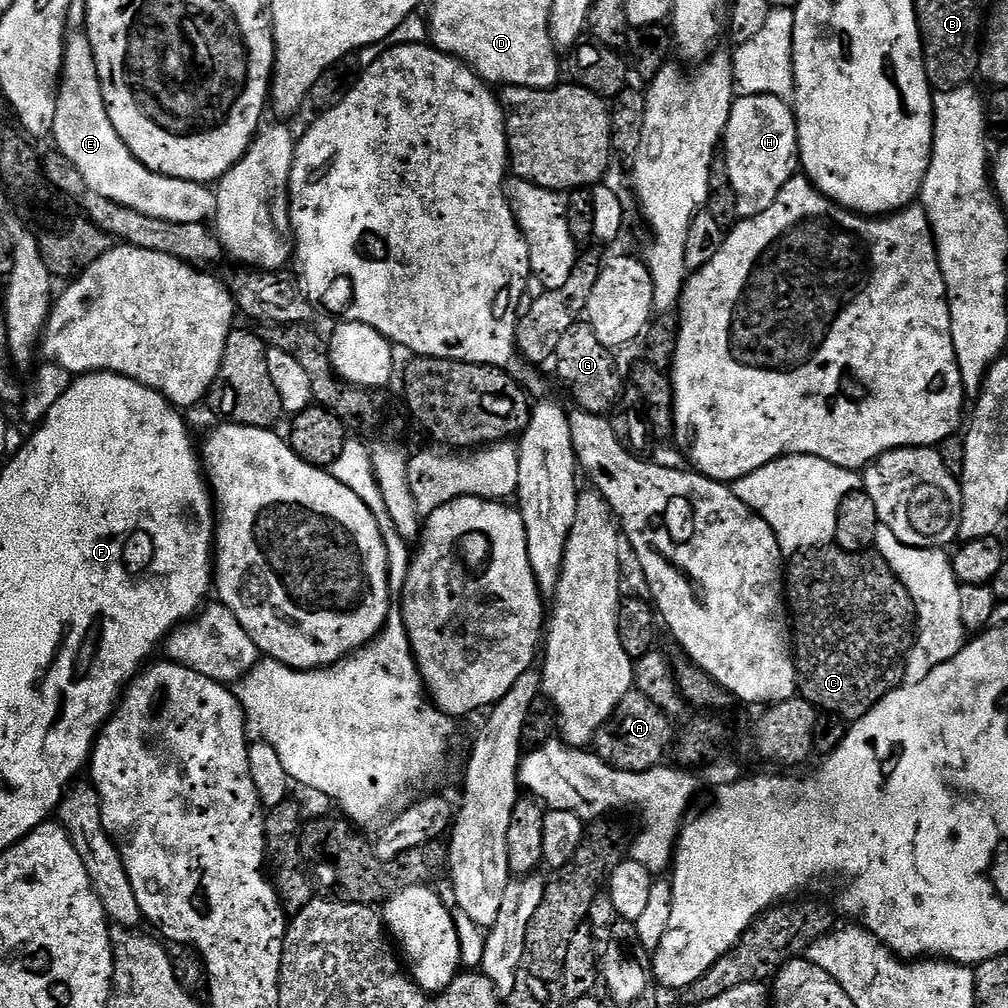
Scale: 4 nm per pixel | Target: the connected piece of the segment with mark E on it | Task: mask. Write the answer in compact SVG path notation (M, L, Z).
M69 31L64 41L64 71L60 78L60 86L56 94L56 113L51 139L56 140L59 155L66 157L82 174L88 183L88 192L110 198L130 210L138 210L142 214L150 214L150 218L162 218L166 222L179 224L203 224L215 213L216 194L207 184L195 184L189 180L169 180L152 172L142 162L134 158L134 154L118 138L118 130L110 122L110 114L106 110L106 102L102 94L102 86L98 78L98 66L94 62L94 50L90 46L87 31Z

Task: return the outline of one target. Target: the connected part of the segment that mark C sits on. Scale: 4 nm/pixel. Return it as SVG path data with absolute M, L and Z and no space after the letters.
M835 546L805 548L797 552L786 564L786 604L790 609L790 628L794 633L794 655L796 658L796 674L798 692L805 700L809 700L817 710L832 713L848 722L862 719L865 714L886 694L904 684L904 667L908 661L908 652L912 649L914 637L918 631L916 605L913 604L906 586L900 581L897 569L892 569L876 550L867 552L847 552Z

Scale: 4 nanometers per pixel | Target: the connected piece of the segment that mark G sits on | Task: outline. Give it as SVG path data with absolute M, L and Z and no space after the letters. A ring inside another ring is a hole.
M577 322L570 326L558 341L554 365L556 364L557 370L560 371L565 386L572 391L572 396L576 399L575 407L579 411L603 416L617 407L621 399L620 372L616 369L616 360L612 356L615 356L613 349L598 342L598 334L594 334L592 325L587 322Z

